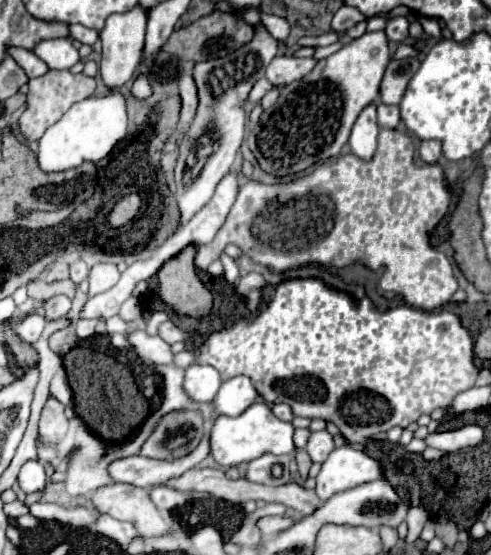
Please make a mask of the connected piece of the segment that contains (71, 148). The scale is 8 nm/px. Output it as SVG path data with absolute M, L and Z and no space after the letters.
M110 93L106 97L88 97L78 101L38 139L38 165L44 173L60 173L80 167L86 161L96 163L108 157L108 153L126 137L126 127L124 95Z

